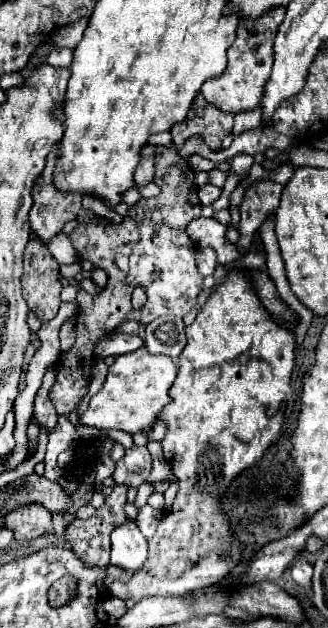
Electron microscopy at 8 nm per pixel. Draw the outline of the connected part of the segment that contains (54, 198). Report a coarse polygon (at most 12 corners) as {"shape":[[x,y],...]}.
{"shape":[[59,146],[33,186],[31,230],[43,242],[75,220],[83,194],[59,190]]}

